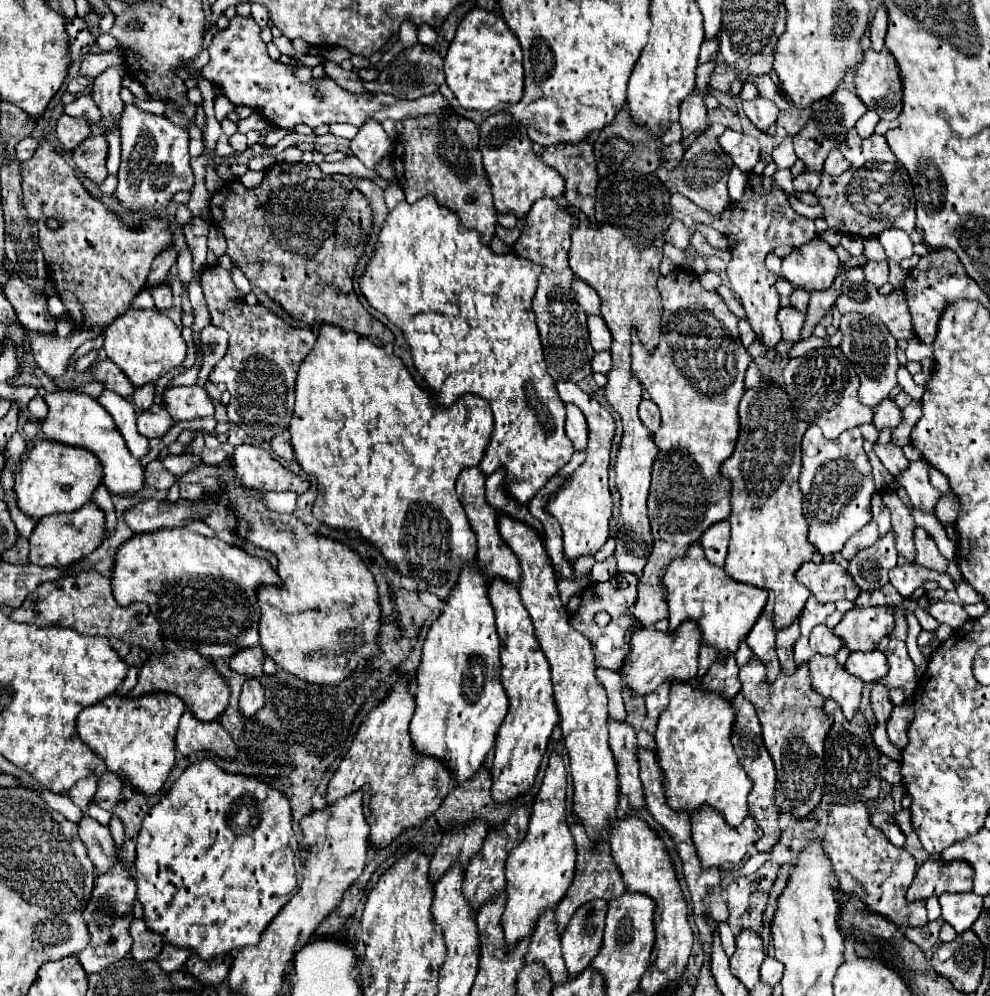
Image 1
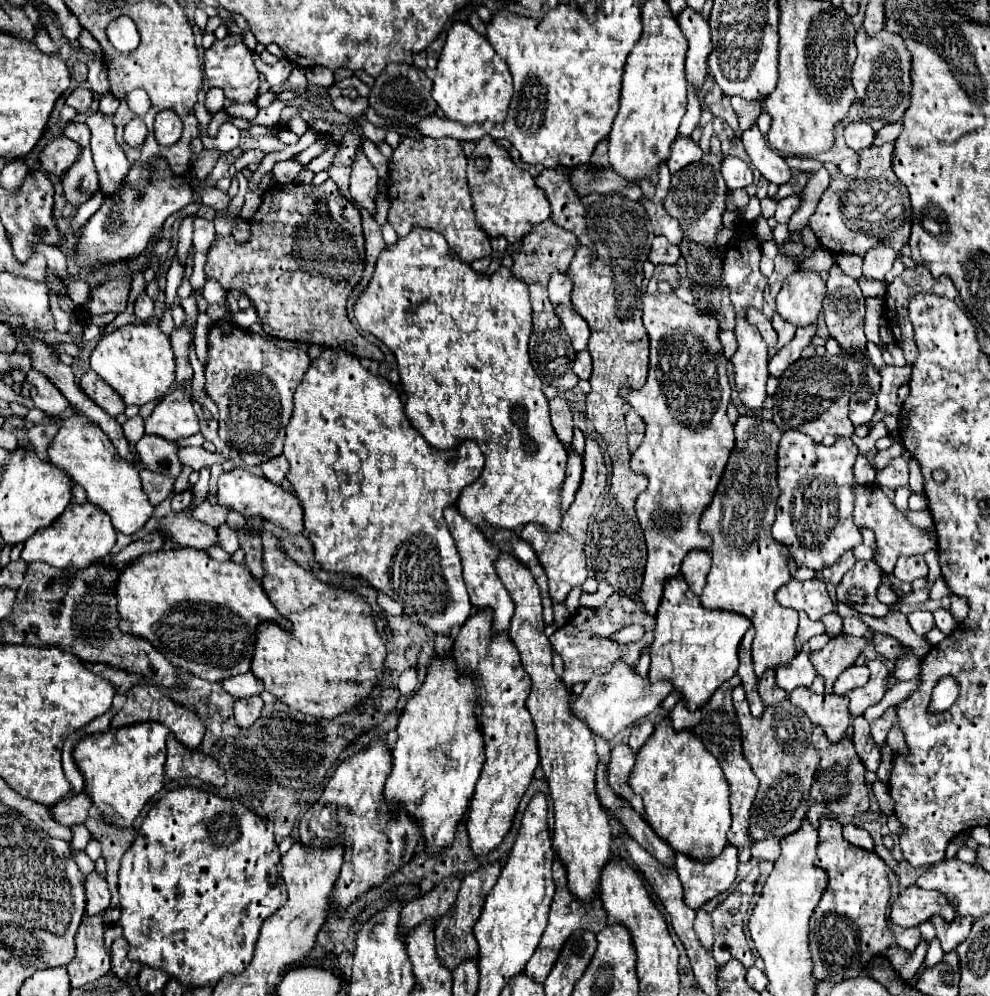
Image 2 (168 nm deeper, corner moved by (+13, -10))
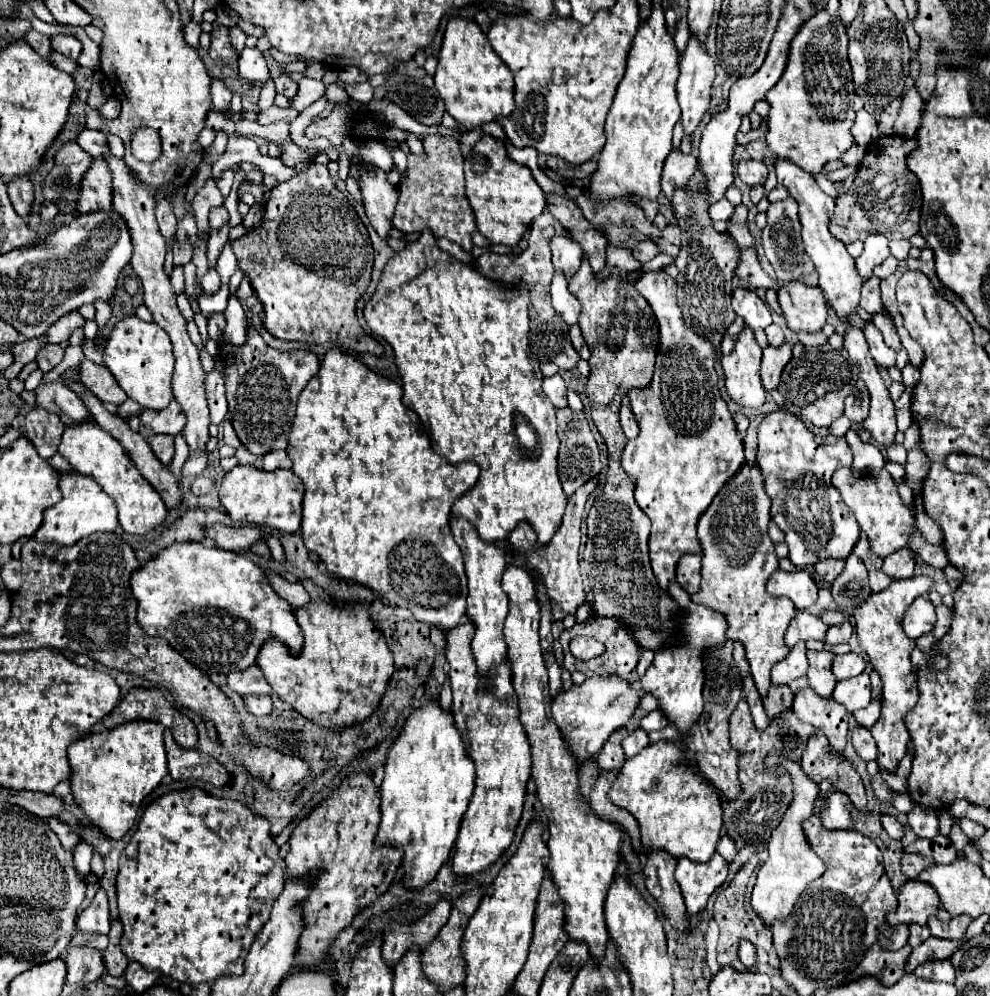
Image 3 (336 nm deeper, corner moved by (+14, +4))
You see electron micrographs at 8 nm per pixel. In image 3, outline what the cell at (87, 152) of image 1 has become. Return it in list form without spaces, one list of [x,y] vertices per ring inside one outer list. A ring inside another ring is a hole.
[[[93,158],[93,166],[81,178],[81,194],[77,198],[77,208],[81,212],[93,210],[113,210],[111,200],[111,170],[101,158]]]

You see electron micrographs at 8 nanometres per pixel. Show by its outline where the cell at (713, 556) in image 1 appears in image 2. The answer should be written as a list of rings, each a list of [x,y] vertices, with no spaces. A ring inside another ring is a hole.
[[[690,552],[686,560],[682,562],[682,578],[690,586],[690,590],[700,596],[702,588],[706,584],[706,576],[710,570],[710,554],[708,552]]]

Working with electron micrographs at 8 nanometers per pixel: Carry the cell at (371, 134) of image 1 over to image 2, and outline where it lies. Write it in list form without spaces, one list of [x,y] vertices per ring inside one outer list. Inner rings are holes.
[[[364,154],[356,156],[356,162],[352,166],[352,178],[350,178],[350,192],[356,204],[370,212],[370,216],[376,216],[376,198],[378,198],[378,172],[368,162]]]

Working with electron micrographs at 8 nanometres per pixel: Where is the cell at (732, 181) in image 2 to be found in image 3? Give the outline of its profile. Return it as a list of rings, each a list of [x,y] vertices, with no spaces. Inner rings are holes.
[[[741,160],[741,162],[737,162],[737,176],[745,184],[753,186],[753,184],[767,180],[767,166],[759,160]]]

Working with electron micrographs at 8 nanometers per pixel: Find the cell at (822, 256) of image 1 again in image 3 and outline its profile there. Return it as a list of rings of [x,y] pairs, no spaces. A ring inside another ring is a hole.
[[[793,280],[777,290],[783,316],[791,330],[817,332],[827,320],[827,302],[819,286],[807,286],[803,280]]]

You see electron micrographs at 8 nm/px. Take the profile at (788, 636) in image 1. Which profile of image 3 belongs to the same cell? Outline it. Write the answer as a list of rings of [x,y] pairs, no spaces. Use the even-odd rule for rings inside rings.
[[[771,686],[769,694],[763,698],[763,706],[769,718],[775,718],[783,708],[789,708],[793,700],[793,692],[789,686]]]

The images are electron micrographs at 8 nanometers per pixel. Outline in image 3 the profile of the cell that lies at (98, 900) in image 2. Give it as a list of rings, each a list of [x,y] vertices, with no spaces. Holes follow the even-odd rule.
[[[97,890],[91,904],[79,914],[77,928],[81,932],[99,932],[99,934],[109,932],[109,910],[107,910],[107,892],[105,890]]]

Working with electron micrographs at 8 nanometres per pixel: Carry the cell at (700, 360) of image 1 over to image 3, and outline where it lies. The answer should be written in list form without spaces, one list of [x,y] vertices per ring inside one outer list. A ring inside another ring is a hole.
[[[649,272],[635,282],[637,292],[649,302],[657,324],[659,324],[659,352],[655,358],[655,374],[645,390],[629,390],[631,410],[639,422],[639,436],[629,440],[623,450],[621,466],[635,478],[635,500],[639,508],[649,516],[653,528],[649,536],[649,556],[651,566],[661,590],[675,578],[677,562],[683,554],[701,554],[701,544],[697,542],[697,520],[707,510],[715,494],[721,490],[725,480],[733,476],[745,462],[743,438],[737,432],[733,416],[727,402],[719,392],[719,376],[715,372],[717,354],[713,354],[713,342],[703,334],[693,334],[681,318],[681,308],[677,304],[677,282],[665,272]]]

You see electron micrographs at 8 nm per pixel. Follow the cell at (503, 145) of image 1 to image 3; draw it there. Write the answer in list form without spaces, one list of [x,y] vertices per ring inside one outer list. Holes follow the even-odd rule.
[[[483,134],[483,138],[469,150],[465,158],[465,184],[469,204],[475,212],[477,228],[493,244],[517,246],[531,220],[539,216],[547,206],[545,194],[533,180],[531,170],[525,164],[511,160],[507,156],[505,144],[487,134]]]

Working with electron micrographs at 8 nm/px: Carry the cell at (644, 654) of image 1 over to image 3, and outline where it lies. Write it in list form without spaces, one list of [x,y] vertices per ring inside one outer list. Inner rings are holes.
[[[617,676],[587,678],[583,684],[571,686],[569,690],[559,692],[553,698],[551,714],[553,714],[555,724],[563,732],[567,746],[583,762],[589,756],[597,756],[597,752],[603,748],[607,738],[617,728],[623,728],[631,720],[643,694],[645,694],[645,690],[635,690],[635,688],[631,688],[629,682],[625,682],[623,678],[617,678]]]

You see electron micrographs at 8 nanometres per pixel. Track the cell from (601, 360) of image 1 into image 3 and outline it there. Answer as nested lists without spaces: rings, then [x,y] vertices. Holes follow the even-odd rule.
[[[571,326],[571,328],[569,328],[569,338],[571,338],[571,342],[573,342],[573,348],[579,352],[579,356],[581,356],[583,360],[589,360],[591,352],[589,352],[585,340],[583,340],[583,334],[581,334],[579,326]]]

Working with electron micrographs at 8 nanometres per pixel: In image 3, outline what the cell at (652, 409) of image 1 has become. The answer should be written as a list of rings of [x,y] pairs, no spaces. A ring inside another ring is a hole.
[[[627,396],[623,398],[623,404],[621,404],[621,428],[623,428],[627,438],[635,438],[639,434],[639,424],[637,424],[633,412],[631,412]]]

